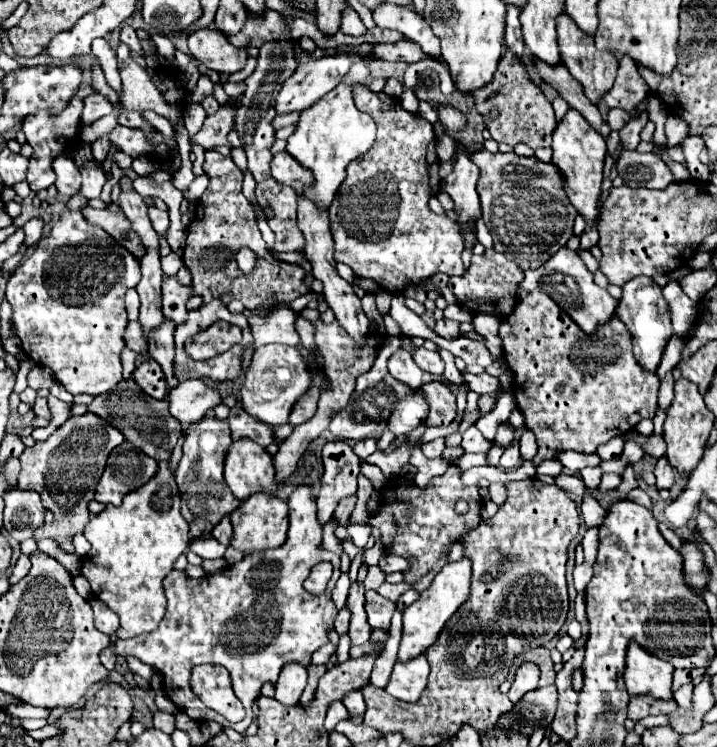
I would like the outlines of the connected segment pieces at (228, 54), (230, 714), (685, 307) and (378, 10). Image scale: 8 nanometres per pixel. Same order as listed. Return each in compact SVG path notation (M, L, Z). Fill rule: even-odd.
M197 29L187 35L187 43L193 59L221 75L231 75L245 67L245 49L233 47L229 39L217 29Z
M197 665L191 671L193 693L213 711L221 713L227 721L237 723L245 717L241 701L237 701L227 669L221 665Z
M669 281L663 287L663 297L669 303L671 309L671 323L677 335L687 335L695 323L697 305L683 293L681 285L677 281Z
M383 1L371 11L371 15L377 27L395 29L407 39L419 43L427 55L439 57L439 39L431 33L431 27L411 9Z

